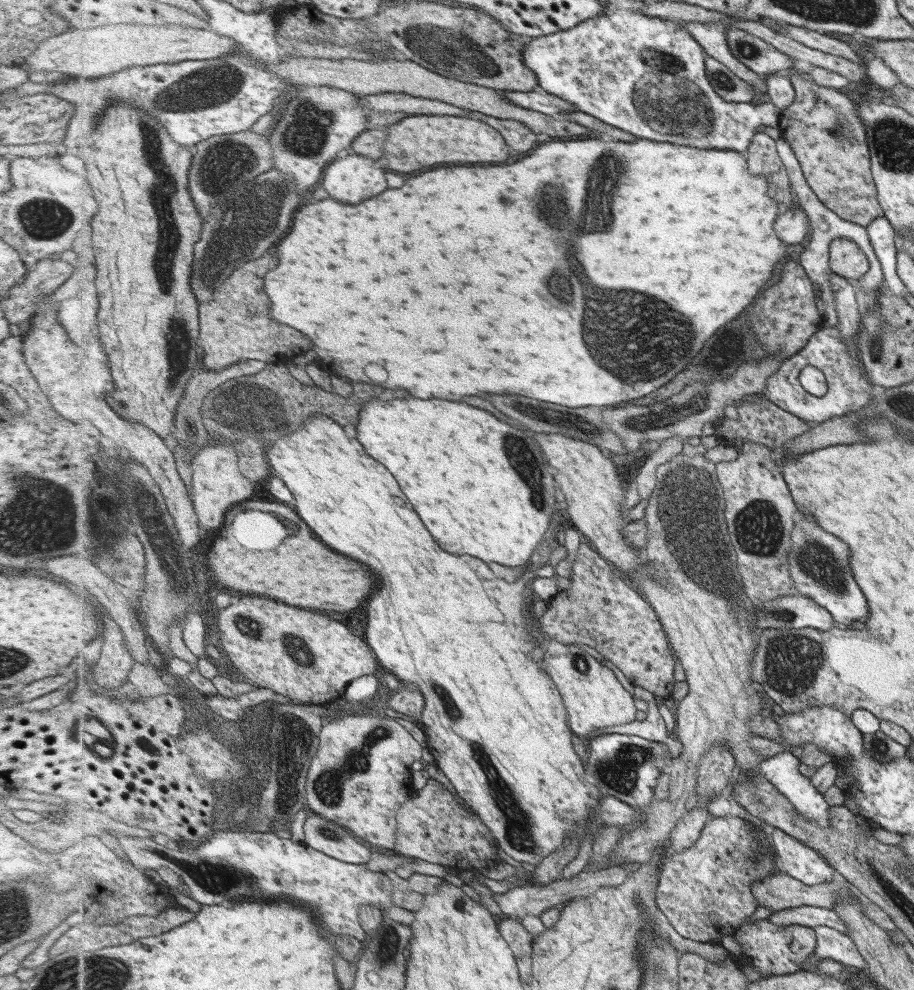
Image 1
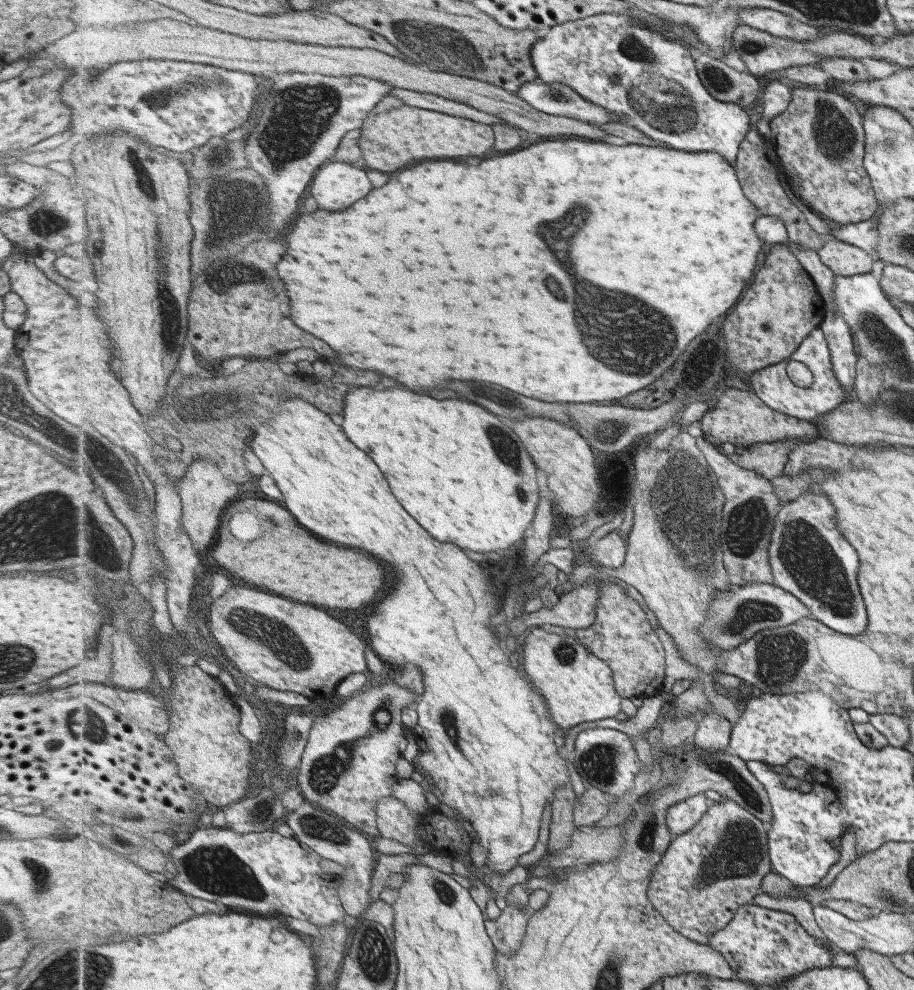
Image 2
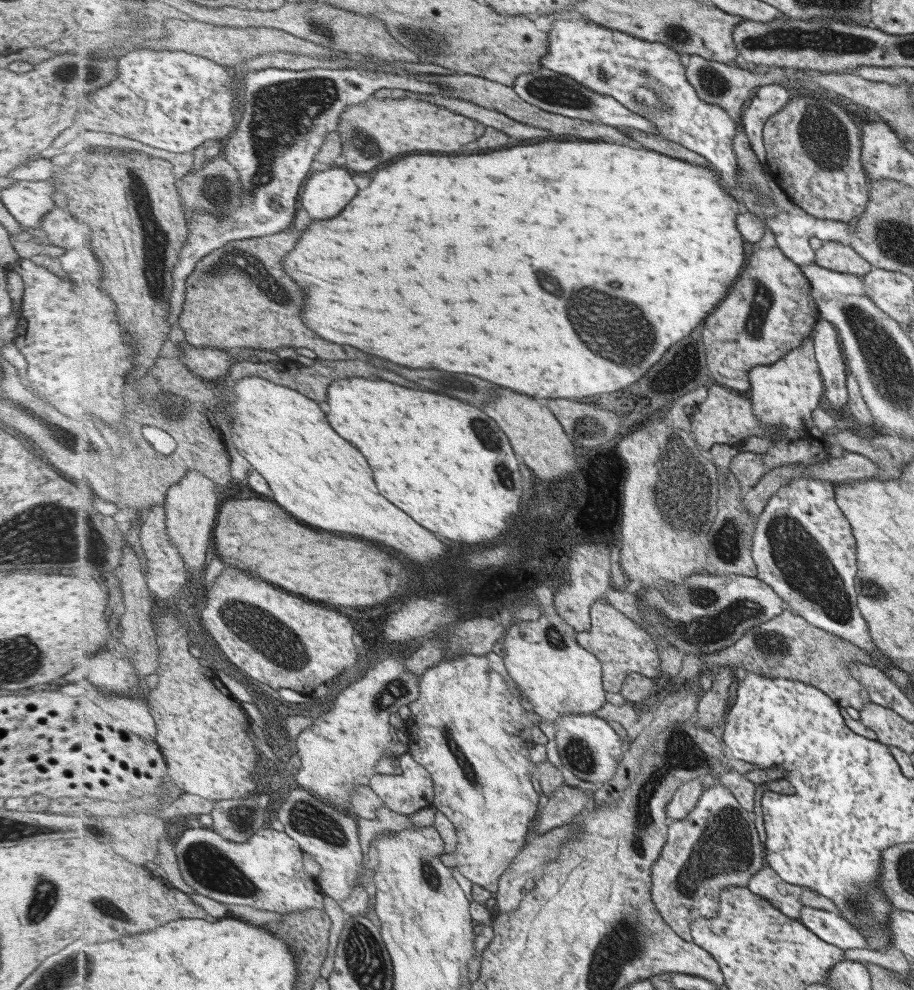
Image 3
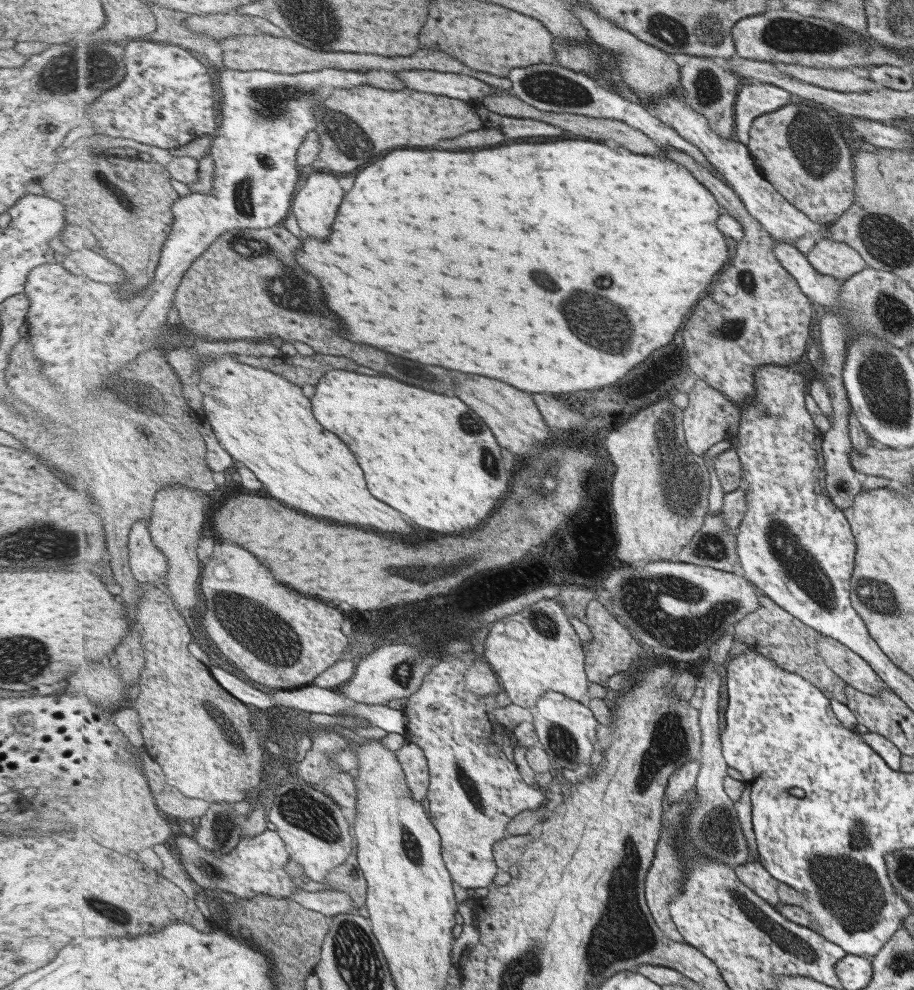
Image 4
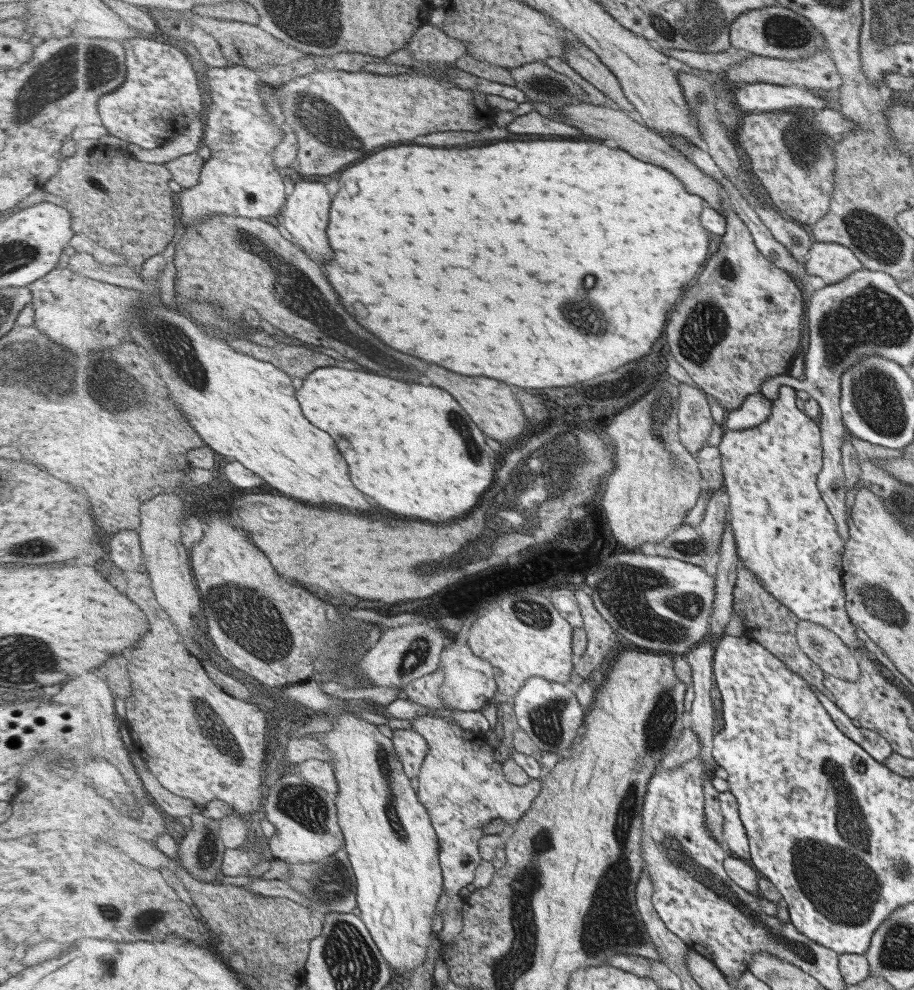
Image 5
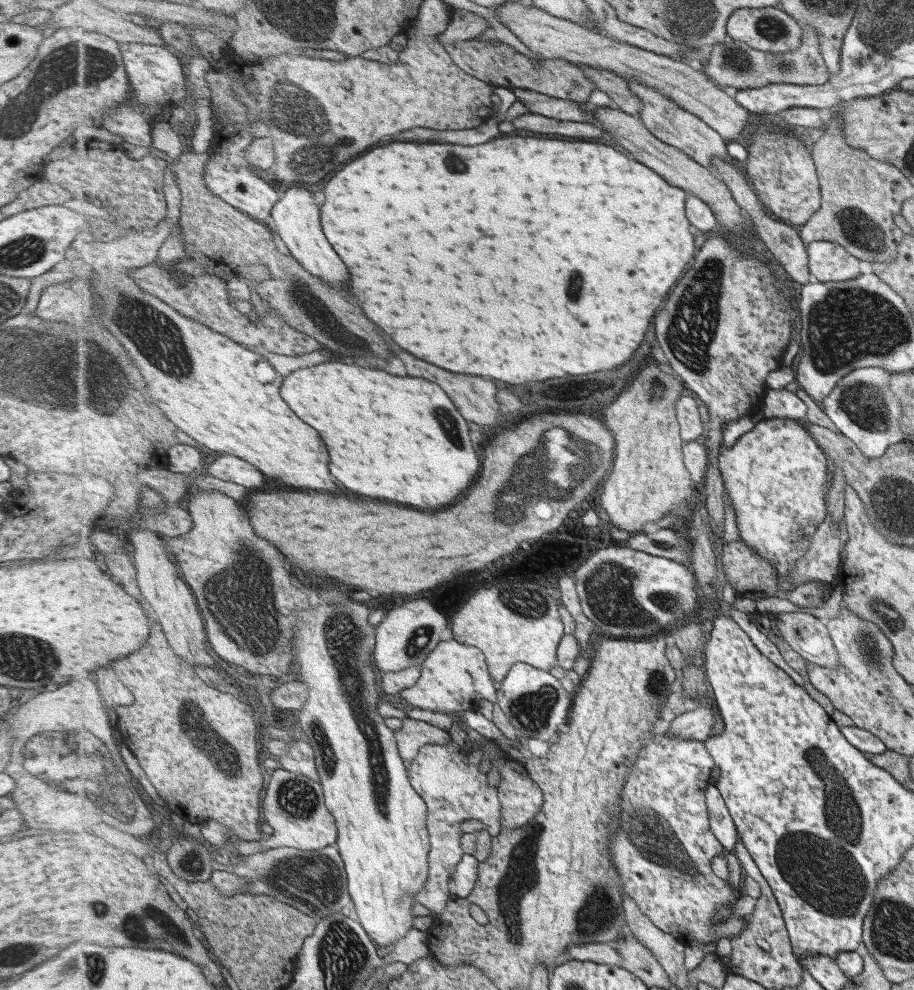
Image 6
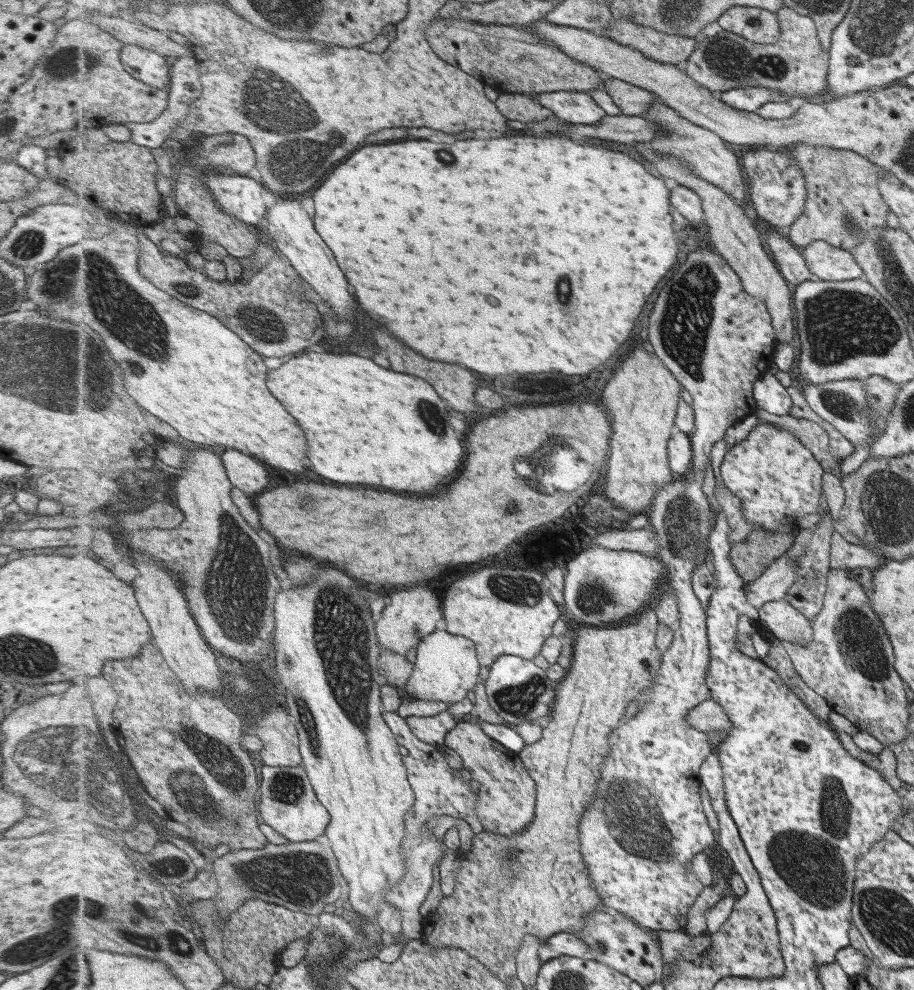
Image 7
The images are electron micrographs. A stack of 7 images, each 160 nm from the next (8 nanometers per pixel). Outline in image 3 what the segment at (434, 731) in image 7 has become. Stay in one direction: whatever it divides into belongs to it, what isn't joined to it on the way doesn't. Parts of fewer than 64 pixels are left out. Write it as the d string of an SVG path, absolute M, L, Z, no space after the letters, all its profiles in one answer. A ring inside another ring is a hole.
M410 752L398 757L396 762L402 774L377 773L369 792L383 799L389 809L407 816L431 806L435 796L432 774Z

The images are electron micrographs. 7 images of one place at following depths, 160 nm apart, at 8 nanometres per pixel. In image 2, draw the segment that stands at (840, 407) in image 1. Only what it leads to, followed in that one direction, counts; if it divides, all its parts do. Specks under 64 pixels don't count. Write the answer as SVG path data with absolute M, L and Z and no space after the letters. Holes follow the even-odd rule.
M819 329L812 331L804 339L804 342L800 343L796 350L788 356L787 360L783 359L780 363L761 368L753 372L746 380L751 384L751 390L763 401L763 404L777 412L802 421L816 420L821 422L822 416L835 410L840 404L845 404L845 401L854 398L853 390L851 395L845 392L840 381L836 379L835 373L832 371L828 341L825 340L824 332ZM791 360L802 362L811 371L813 382L809 388L799 388L789 380L785 367Z

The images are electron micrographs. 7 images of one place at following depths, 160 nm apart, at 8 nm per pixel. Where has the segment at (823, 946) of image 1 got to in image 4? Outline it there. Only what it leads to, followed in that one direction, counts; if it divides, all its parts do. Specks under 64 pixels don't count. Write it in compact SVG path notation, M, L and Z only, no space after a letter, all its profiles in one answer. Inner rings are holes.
M749 861L735 868L743 883L748 886L757 896L775 907L781 904L777 897L779 881L775 880L757 861Z

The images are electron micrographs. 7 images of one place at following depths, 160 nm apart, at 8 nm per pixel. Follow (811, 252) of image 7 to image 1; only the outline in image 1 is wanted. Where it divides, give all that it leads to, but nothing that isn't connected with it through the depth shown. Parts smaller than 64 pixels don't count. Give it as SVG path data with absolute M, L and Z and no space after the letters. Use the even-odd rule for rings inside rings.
M848 238L833 239L828 245L828 265L832 274L859 279L869 272L869 257Z

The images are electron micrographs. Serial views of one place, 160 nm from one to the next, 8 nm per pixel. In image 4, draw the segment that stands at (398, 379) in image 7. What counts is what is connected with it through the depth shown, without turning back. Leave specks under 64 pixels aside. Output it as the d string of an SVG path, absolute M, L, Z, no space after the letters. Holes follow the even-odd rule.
M343 370L328 372L315 390L312 398L317 420L321 420L331 432L337 432L337 436L357 452L357 460L361 460L361 466L365 468L371 492L419 526L443 534L461 534L467 528L475 530L509 492L509 484L513 484L513 468L517 468L514 452L505 452L505 448L499 446L492 428L461 398L435 394L385 376L379 378Z

